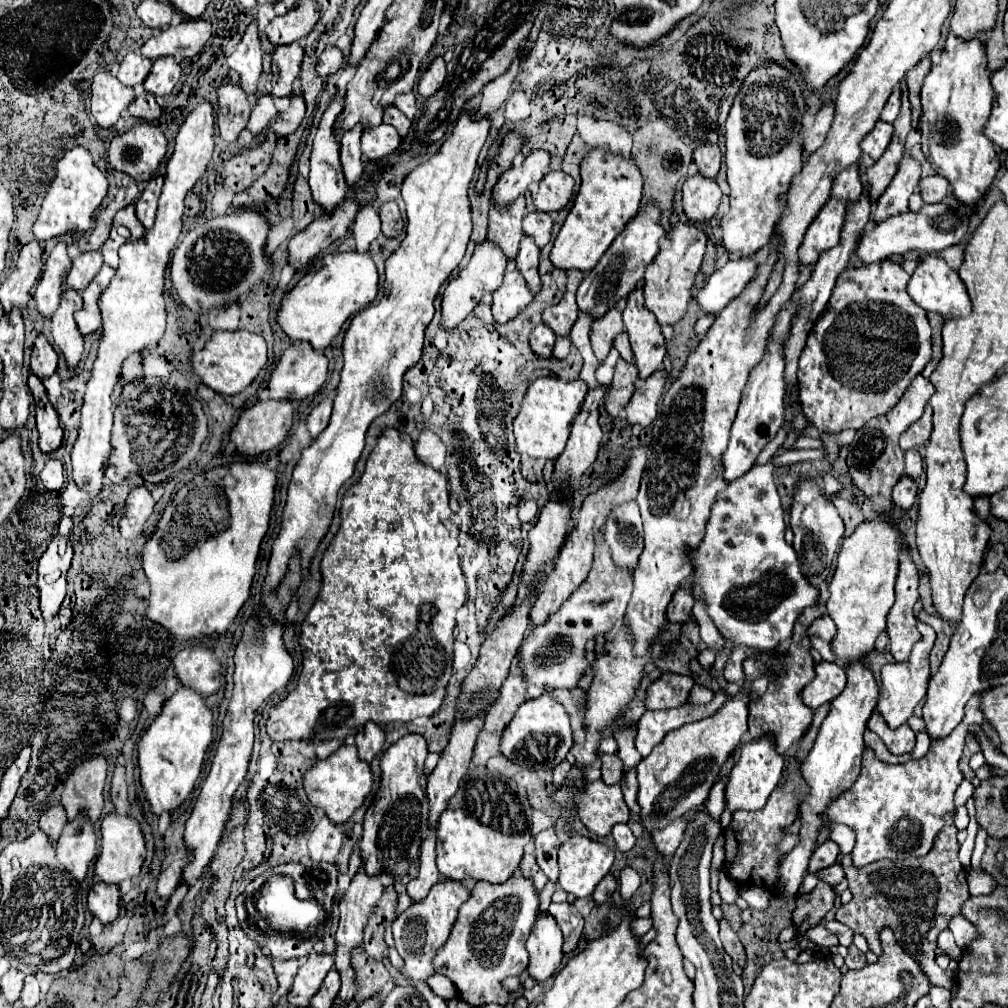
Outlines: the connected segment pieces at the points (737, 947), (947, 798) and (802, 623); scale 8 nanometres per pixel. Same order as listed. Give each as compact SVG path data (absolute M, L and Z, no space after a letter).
M724 918L720 920L720 940L724 944L724 950L732 956L734 962L746 962L744 946L742 946L740 938L736 936L736 932L730 928L730 924Z
M974 694L972 700L965 705L965 715L958 728L944 740L938 740L930 746L928 754L920 760L910 760L906 764L882 764L870 748L862 754L862 770L858 780L850 790L840 794L828 808L826 816L830 822L846 824L856 832L856 846L852 850L852 858L856 866L866 866L870 862L882 860L882 858L898 858L898 856L924 856L930 852L936 834L944 828L942 816L954 816L954 792L958 784L962 782L962 774L958 768L958 760L962 756L966 730L970 724L982 724L984 716L980 712L980 694Z
M822 600L810 608L804 610L804 614L798 618L796 626L794 626L794 636L790 638L790 654L788 656L776 656L774 652L770 652L772 656L772 662L762 662L760 658L758 660L746 660L744 662L744 672L746 672L746 684L750 684L754 678L762 676L764 672L774 672L778 676L774 676L774 680L770 682L768 690L764 696L758 696L750 702L750 716L748 716L748 732L752 734L752 740L758 740L766 734L772 736L774 740L774 746L776 746L776 752L778 754L786 754L786 750L798 742L810 728L812 724L812 716L814 712L802 704L802 698L800 698L800 692L804 690L804 686L815 677L815 663L812 656L808 654L810 650L810 640L806 636L806 628L812 620L816 620L822 612Z

